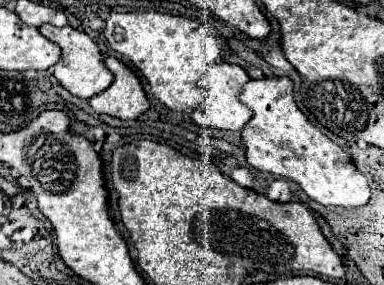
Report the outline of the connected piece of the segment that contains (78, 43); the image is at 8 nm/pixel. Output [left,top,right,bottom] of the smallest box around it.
[41,25,113,99]

